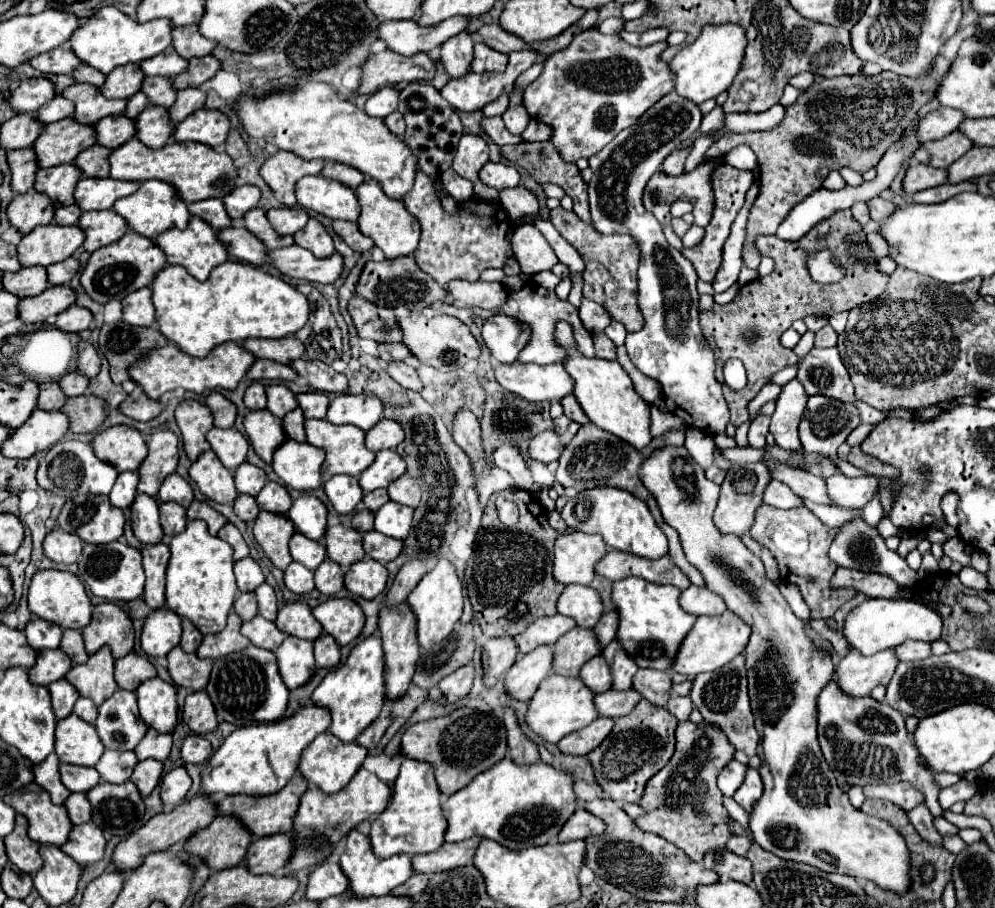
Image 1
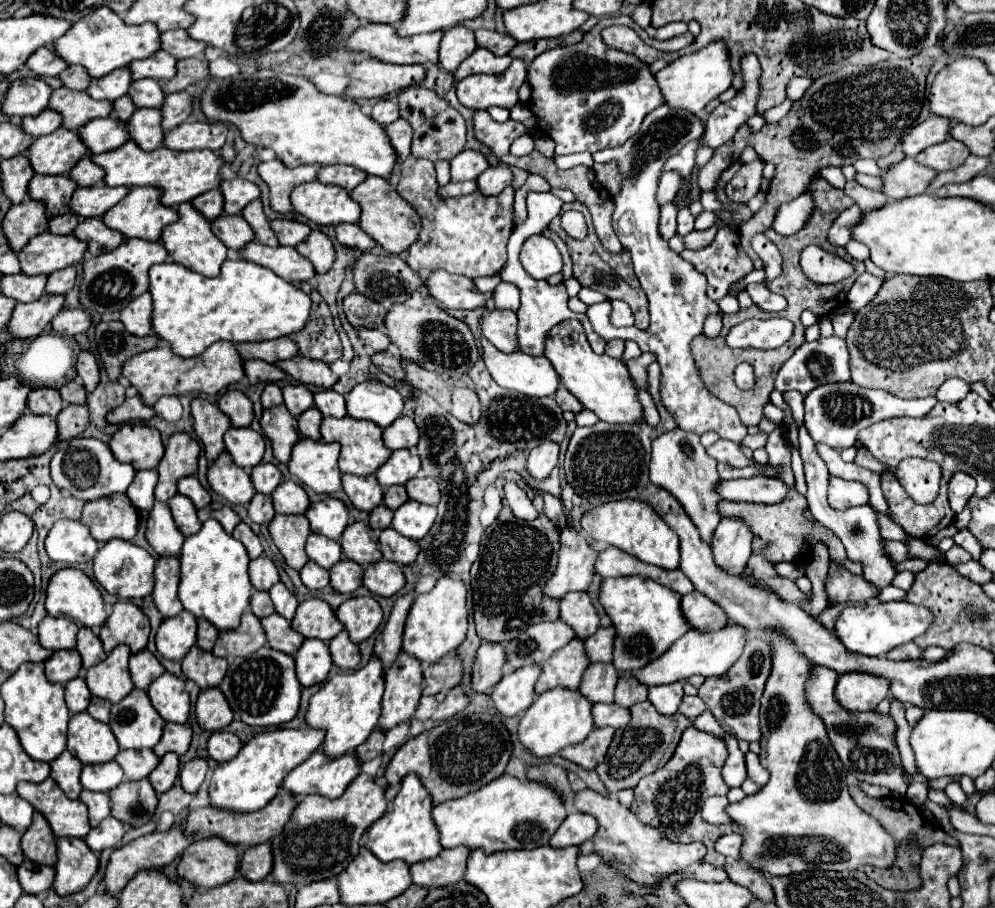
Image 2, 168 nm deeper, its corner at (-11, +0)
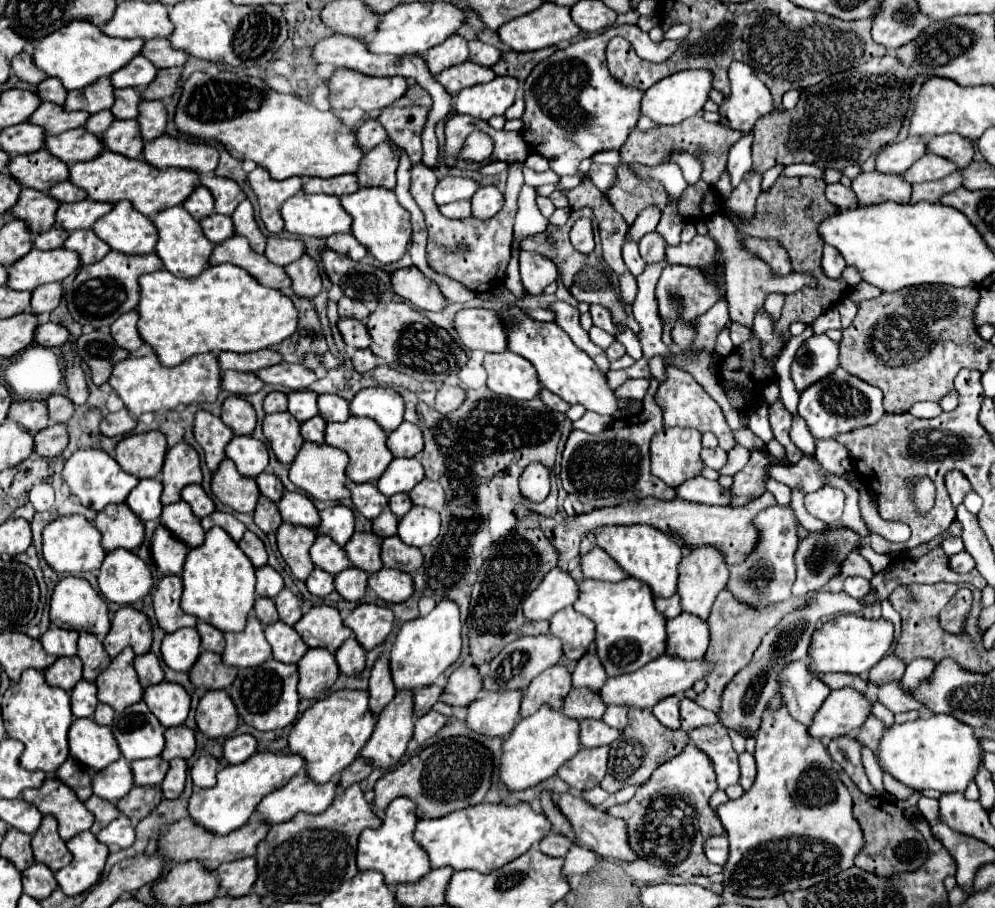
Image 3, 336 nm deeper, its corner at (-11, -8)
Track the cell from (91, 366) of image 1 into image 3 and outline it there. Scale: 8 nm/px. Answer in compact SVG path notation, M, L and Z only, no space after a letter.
M70 366L66 370L66 384L68 384L68 398L80 406L88 400L88 380L80 366Z

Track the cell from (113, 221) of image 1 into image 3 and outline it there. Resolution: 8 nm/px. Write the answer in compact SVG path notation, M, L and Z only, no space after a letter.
M76 230L76 232L72 232L68 236L64 248L78 252L82 264L100 262L110 252L110 246L104 244L92 230Z

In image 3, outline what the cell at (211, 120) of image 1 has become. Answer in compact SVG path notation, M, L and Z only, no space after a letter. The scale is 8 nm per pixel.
M160 136L158 140L146 142L144 160L158 168L190 168L198 174L208 174L216 170L220 152L212 144L188 142L174 136Z

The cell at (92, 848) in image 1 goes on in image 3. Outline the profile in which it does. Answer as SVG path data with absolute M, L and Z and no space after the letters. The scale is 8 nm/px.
M118 816L112 820L110 826L106 826L98 834L98 842L106 846L118 846L118 848L130 848L134 844L134 826L126 816Z

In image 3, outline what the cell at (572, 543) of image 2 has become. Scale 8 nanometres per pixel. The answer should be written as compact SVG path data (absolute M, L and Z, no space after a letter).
M552 568L540 586L526 598L524 614L528 620L550 620L558 610L578 600L578 582L570 572Z

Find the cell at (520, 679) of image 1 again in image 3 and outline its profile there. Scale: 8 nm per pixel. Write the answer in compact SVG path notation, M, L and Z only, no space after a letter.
M522 690L482 692L482 696L468 708L468 726L480 734L508 736L520 722L522 696Z

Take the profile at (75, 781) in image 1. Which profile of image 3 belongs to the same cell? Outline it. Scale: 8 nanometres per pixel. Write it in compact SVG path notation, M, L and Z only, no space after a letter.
M116 760L114 764L106 766L104 770L98 770L92 774L92 792L98 798L104 798L112 804L116 804L126 792L132 788L132 772L130 764L126 760Z

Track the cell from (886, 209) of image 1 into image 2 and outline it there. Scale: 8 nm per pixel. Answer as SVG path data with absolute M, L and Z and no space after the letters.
M846 182L844 186L844 192L858 204L860 210L868 212L868 210L876 210L876 208L882 208L882 204L888 202L888 198L882 194L882 192L876 192L876 190L870 190L870 188L864 188L856 182Z

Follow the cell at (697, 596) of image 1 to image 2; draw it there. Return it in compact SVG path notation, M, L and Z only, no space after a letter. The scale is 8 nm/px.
M690 592L682 596L682 616L690 624L690 628L700 632L714 632L718 628L724 628L728 622L726 612L714 604L710 598L706 598L700 592Z

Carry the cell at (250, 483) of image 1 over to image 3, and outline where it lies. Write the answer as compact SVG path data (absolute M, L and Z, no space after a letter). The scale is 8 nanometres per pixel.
M262 472L260 476L256 476L256 484L260 488L260 494L270 498L272 502L278 502L282 498L282 494L284 494L282 482L272 472Z

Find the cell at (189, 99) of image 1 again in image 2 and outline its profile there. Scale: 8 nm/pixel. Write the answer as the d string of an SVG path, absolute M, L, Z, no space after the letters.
M186 92L168 94L160 110L162 110L162 128L172 130L174 126L188 120L192 112L192 96Z

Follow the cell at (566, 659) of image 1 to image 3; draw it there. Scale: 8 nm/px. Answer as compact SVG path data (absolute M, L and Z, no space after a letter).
M556 664L544 670L524 692L522 716L534 714L540 704L548 702L552 708L560 710L566 694L572 690L572 674L564 664Z

